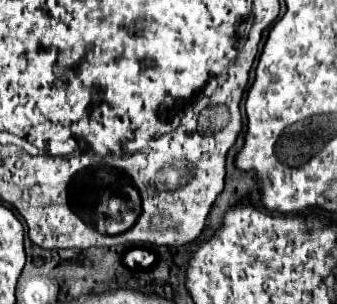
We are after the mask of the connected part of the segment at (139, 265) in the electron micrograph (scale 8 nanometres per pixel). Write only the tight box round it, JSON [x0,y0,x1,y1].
[125,249,157,271]

